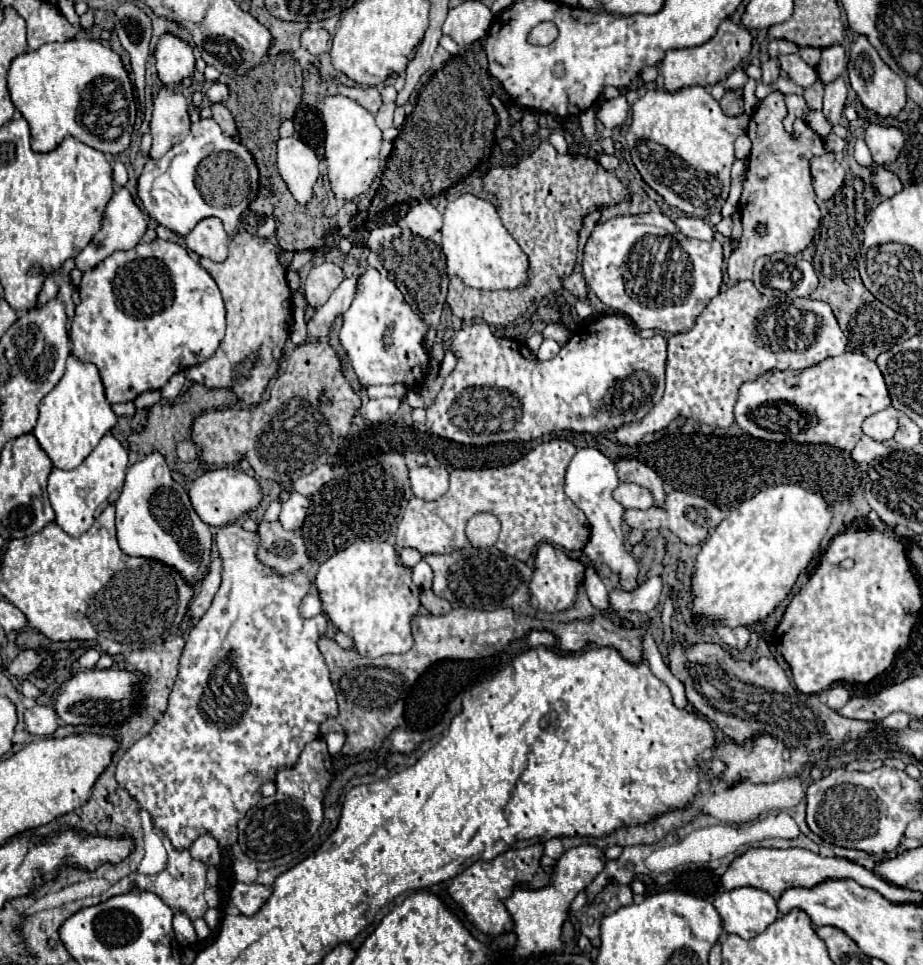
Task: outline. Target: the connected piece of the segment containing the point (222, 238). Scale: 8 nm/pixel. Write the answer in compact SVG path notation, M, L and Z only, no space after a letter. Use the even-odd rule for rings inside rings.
M203 218L187 236L187 248L199 254L201 258L209 258L213 262L223 262L227 258L229 236L219 218Z

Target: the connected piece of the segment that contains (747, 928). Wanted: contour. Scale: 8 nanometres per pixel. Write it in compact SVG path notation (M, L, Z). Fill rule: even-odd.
M751 886L719 890L713 905L723 918L725 934L737 934L745 940L755 938L781 916L775 900L767 892Z

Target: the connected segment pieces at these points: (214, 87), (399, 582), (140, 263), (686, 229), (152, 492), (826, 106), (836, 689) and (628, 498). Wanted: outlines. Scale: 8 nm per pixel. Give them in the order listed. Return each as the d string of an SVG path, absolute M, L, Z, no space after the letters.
M213 82L205 94L207 94L207 98L209 98L211 104L215 104L215 102L225 102L227 96L229 96L229 88L227 88L227 84L223 84L223 82Z
M357 542L337 552L319 566L315 586L329 622L353 640L359 656L403 654L413 644L411 620L419 612L421 588L411 580L413 568L405 566L387 542Z
M157 238L151 244L137 244L135 248L127 250L127 252L115 252L107 260L103 260L97 268L93 268L91 272L85 272L79 288L81 288L79 290L81 292L81 304L75 308L75 316L73 316L71 328L69 328L69 338L71 338L71 344L73 344L71 354L81 362L93 362L99 368L101 382L103 382L103 388L105 388L105 396L111 404L131 402L143 392L161 390L173 374L183 372L185 368L201 364L203 360L211 358L213 352L217 350L219 342L223 340L223 334L225 334L225 306L223 306L223 300L221 300L221 292L219 292L215 280L211 278L211 274L207 270L203 270L199 266L199 262L191 260L187 250L181 248L177 242L167 242L167 240Z
M681 216L675 220L675 226L689 238L699 238L699 240L713 240L715 230L713 226L703 220L703 218L693 218L693 216Z
M151 452L127 468L115 510L117 540L125 554L161 560L191 584L197 584L207 574L211 562L211 530L193 510L183 486L171 478L171 470L159 452Z
M837 78L831 84L825 84L825 98L823 98L821 112L825 114L829 124L837 124L839 122L839 118L843 114L845 98L847 98L847 86L845 86L843 78Z
M835 684L827 690L825 694L825 702L829 708L833 710L839 710L843 708L843 704L847 704L851 700L851 694L849 694L849 688L845 684Z
M619 484L615 490L615 498L623 504L623 508L641 508L647 510L653 506L653 496L647 488L639 484Z

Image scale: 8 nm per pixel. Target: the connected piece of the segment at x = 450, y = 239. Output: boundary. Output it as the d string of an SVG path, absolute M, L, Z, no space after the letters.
M461 194L459 198L447 202L443 212L443 252L447 256L449 276L461 276L471 288L501 290L501 288L521 288L529 280L529 260L519 244L505 230L497 208L481 196Z

